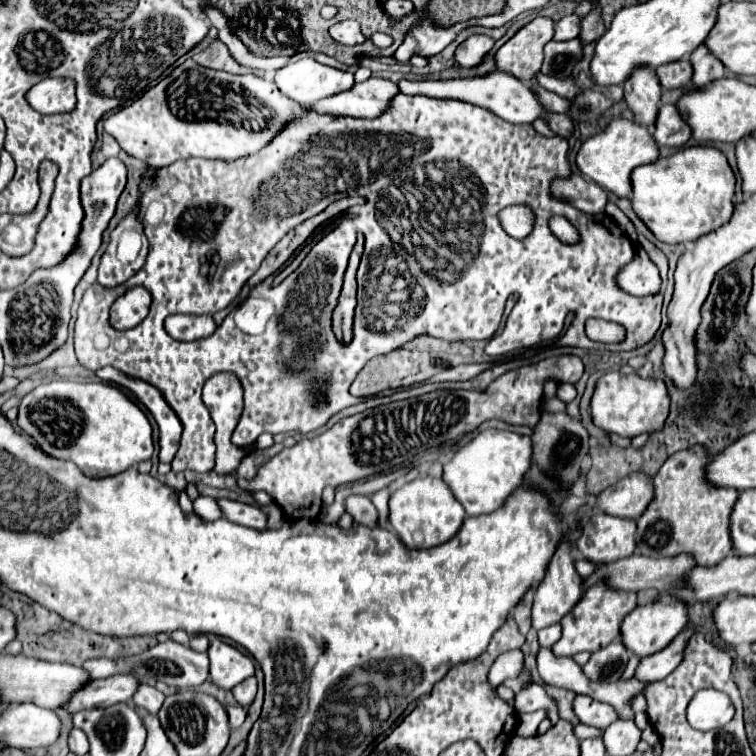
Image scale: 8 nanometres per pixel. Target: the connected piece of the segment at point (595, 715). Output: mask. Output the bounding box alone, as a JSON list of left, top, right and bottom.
[573,695,617,729]

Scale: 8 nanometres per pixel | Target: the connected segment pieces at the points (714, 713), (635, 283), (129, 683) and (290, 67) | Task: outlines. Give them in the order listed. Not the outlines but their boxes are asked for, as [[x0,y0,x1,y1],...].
[[687,689,733,731],[615,245,661,295],[65,675,139,713],[275,57,353,105]]

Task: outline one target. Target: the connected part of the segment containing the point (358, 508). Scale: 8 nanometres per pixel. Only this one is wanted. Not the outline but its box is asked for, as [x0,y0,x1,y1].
[345,495,377,527]

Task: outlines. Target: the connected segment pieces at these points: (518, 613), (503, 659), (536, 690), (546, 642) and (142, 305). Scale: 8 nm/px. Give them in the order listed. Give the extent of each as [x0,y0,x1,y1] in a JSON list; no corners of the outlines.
[[513,587,535,635],[489,651,523,685],[514,683,559,723],[539,625,561,647],[110,287,151,329]]

